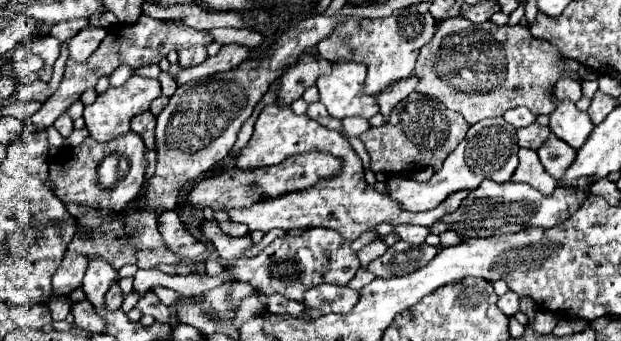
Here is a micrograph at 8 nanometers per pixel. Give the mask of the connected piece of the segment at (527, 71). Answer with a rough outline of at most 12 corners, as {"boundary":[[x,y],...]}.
{"boundary":[[444,20],[416,92],[470,126],[550,114],[566,56],[524,26]]}

